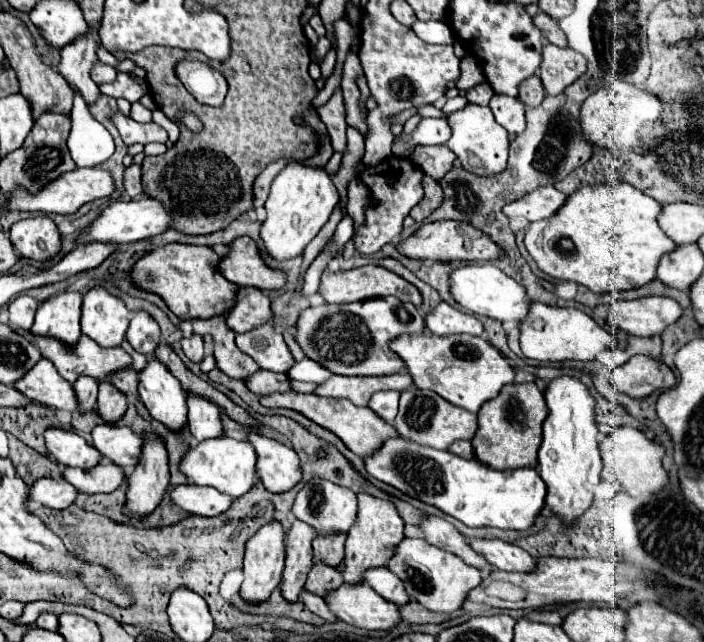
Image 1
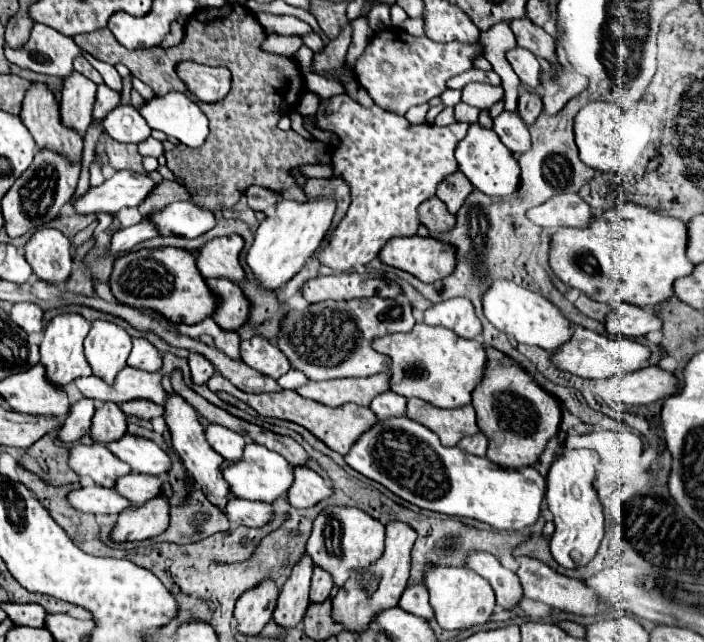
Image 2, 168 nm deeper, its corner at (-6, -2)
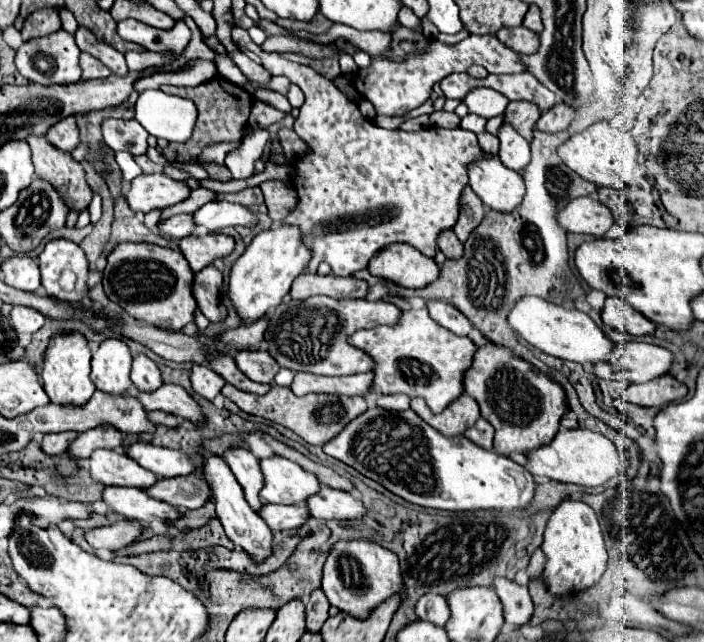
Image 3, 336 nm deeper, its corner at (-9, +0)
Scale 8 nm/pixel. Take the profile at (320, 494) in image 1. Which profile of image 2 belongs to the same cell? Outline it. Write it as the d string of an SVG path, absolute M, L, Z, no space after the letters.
M328 507L314 521L314 529L308 539L308 555L316 567L330 571L336 587L344 587L352 573L360 573L364 579L364 587L372 591L372 587L376 587L378 577L374 577L368 569L380 559L384 551L384 537L384 525L366 515L364 511L356 507Z

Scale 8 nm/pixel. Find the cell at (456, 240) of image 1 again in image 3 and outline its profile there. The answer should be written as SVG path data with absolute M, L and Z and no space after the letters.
M393 243L377 251L373 261L369 261L369 271L375 277L383 277L411 289L427 287L441 275L433 257L427 257L405 243Z

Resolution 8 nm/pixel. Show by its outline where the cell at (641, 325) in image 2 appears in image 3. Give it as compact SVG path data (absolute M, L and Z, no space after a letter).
M607 297L601 319L605 325L629 335L651 335L655 331L655 323L633 309L633 305L623 297Z

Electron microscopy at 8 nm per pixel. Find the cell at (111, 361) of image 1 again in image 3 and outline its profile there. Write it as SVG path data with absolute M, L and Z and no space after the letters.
M163 383L155 391L137 391L137 387L131 387L125 395L137 397L141 405L149 411L159 409L159 411L167 411L189 421L199 421L203 417L199 405L191 399L191 395L181 385Z

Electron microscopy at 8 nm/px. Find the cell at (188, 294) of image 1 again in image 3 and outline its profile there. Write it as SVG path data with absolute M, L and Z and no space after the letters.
M119 243L107 257L107 267L103 271L103 287L107 297L117 305L121 305L131 317L155 325L159 329L179 331L183 325L193 323L195 319L197 301L193 297L193 271L189 269L189 263L185 261L179 249L149 243Z

